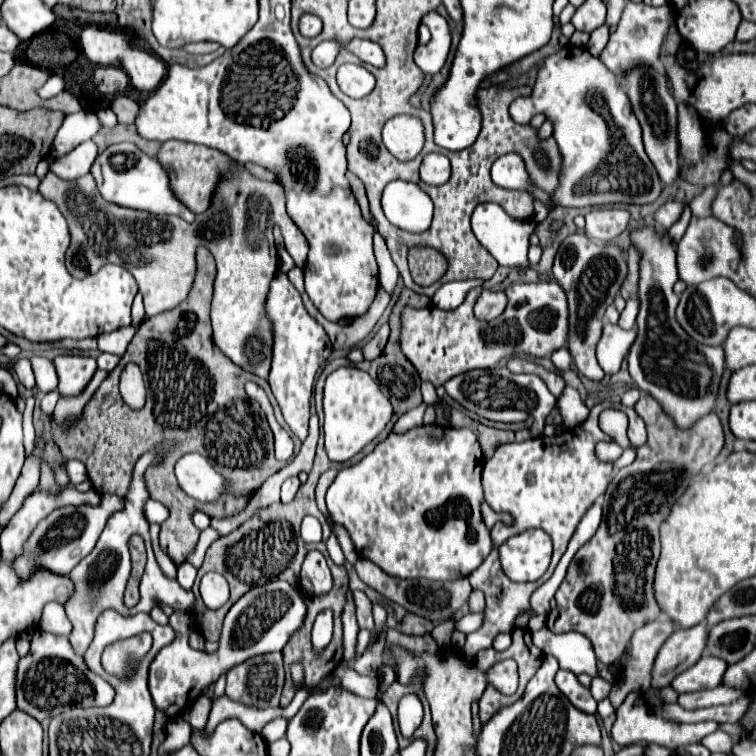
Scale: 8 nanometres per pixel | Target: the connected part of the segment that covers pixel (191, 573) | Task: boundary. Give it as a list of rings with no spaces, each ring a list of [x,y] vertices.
[[[182,562],[178,566],[178,580],[180,580],[182,588],[190,590],[192,584],[194,584],[194,580],[196,580],[196,568],[192,564],[188,564],[188,562]]]

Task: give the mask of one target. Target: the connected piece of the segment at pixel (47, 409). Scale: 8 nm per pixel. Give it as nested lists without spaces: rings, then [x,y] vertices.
[[[54,390],[54,392],[48,392],[42,396],[42,400],[40,400],[40,407],[44,413],[52,415],[57,402],[58,392]]]

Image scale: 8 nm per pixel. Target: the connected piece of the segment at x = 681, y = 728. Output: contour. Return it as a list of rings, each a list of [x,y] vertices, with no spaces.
[[[634,692],[630,694],[624,704],[618,708],[618,718],[612,726],[612,738],[620,744],[620,746],[630,746],[630,744],[660,744],[660,746],[666,746],[666,748],[680,748],[680,746],[686,746],[686,744],[698,744],[704,736],[707,736],[716,731],[719,728],[719,724],[714,721],[705,721],[695,724],[695,736],[694,726],[692,724],[674,724],[674,722],[668,722],[668,720],[662,720],[658,716],[654,716],[650,712],[650,708],[640,700],[640,694]]]

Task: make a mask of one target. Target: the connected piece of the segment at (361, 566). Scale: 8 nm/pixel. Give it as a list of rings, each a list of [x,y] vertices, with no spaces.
[[[358,558],[354,566],[356,566],[356,572],[364,584],[374,588],[376,592],[378,592],[378,588],[382,588],[382,570],[376,564],[372,564],[370,560]]]

